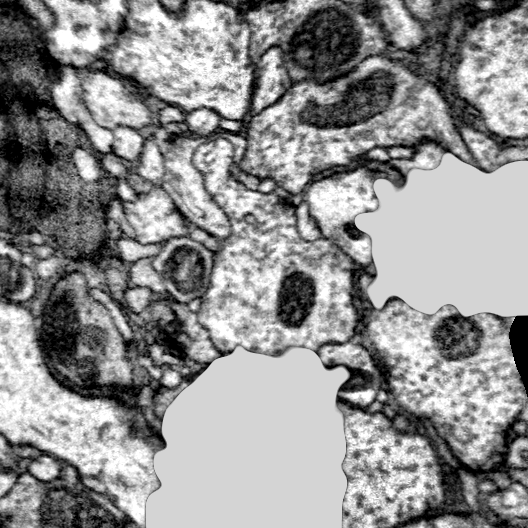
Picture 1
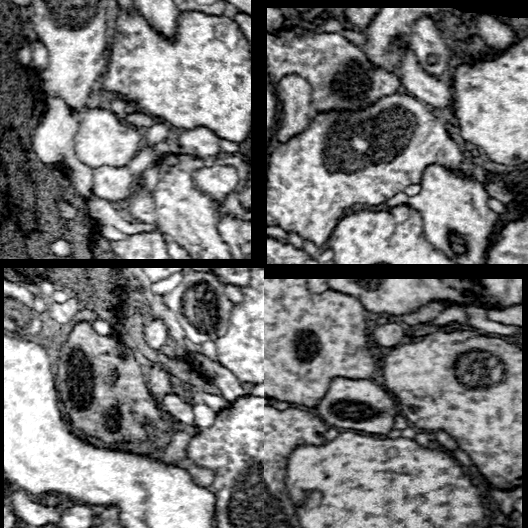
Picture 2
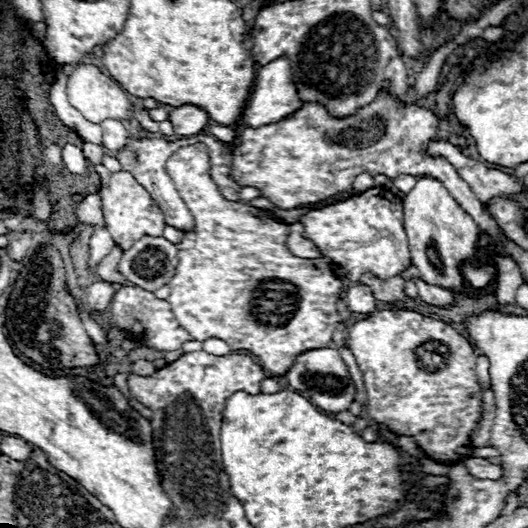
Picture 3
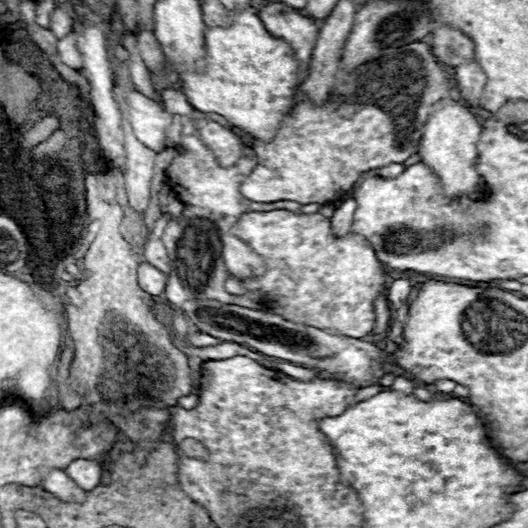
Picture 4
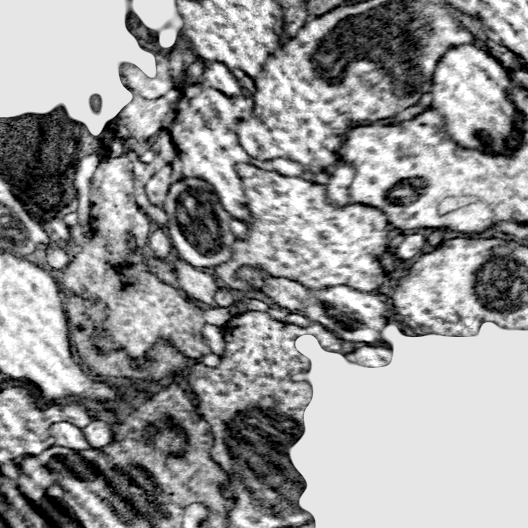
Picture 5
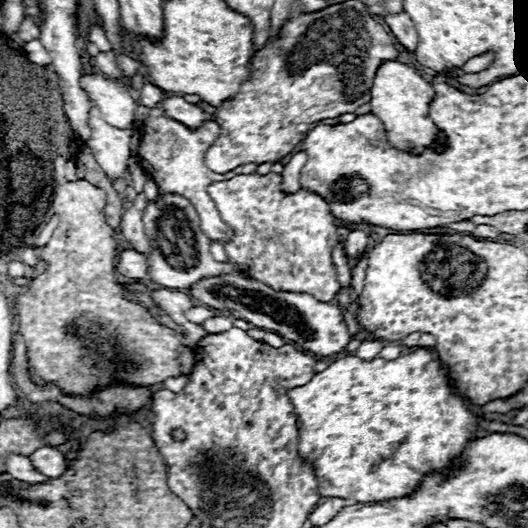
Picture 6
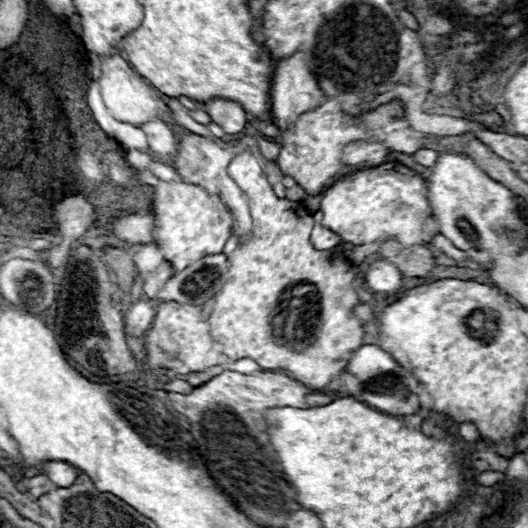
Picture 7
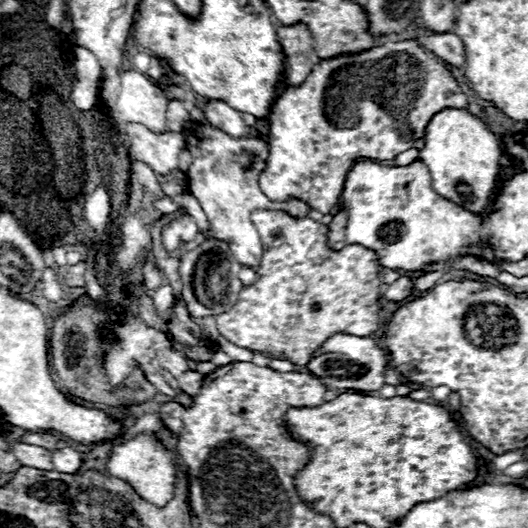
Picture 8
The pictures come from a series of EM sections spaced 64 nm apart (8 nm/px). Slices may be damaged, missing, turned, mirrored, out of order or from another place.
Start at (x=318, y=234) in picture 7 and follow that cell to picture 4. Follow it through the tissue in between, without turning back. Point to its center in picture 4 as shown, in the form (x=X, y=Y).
(x=343, y=219)

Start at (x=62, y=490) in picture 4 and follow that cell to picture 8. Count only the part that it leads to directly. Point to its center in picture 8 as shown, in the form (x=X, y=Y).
(x=32, y=456)

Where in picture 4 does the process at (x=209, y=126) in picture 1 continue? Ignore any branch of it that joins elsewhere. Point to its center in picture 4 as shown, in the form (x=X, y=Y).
(x=222, y=141)

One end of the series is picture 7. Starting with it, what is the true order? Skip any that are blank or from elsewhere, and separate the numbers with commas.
7, 3, 1, 2, 8, 5, 6, 4

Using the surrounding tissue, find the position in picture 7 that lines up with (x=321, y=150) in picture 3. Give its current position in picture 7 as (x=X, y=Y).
(x=338, y=133)

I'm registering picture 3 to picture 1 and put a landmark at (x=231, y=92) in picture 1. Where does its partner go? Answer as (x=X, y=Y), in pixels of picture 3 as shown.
(x=226, y=95)

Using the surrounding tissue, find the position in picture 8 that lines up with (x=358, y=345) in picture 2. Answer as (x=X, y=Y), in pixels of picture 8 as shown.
(x=369, y=303)

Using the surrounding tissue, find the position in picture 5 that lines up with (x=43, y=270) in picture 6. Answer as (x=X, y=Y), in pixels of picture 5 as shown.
(x=81, y=249)

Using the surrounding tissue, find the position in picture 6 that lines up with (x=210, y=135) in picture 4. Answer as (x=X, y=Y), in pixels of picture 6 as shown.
(x=177, y=114)

